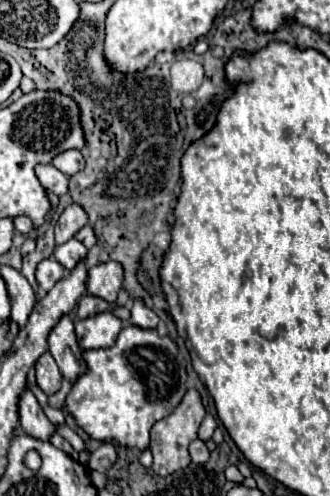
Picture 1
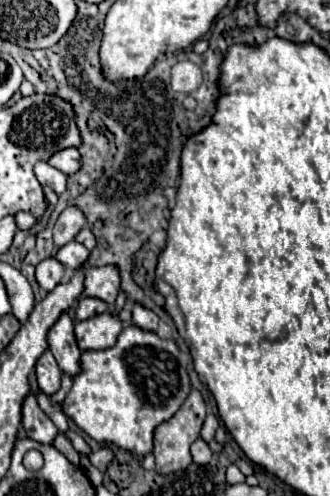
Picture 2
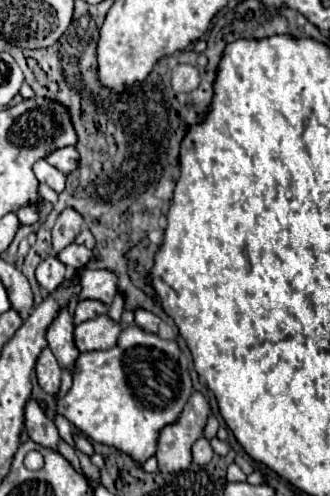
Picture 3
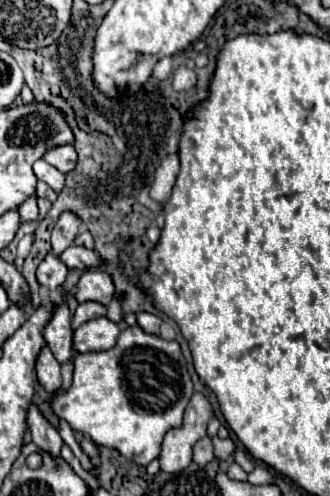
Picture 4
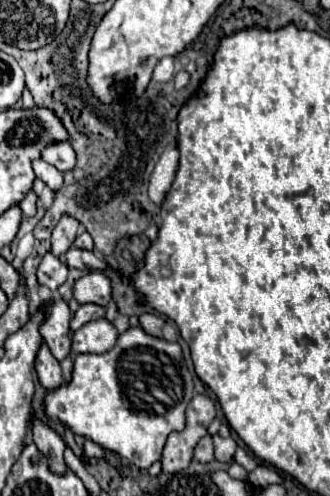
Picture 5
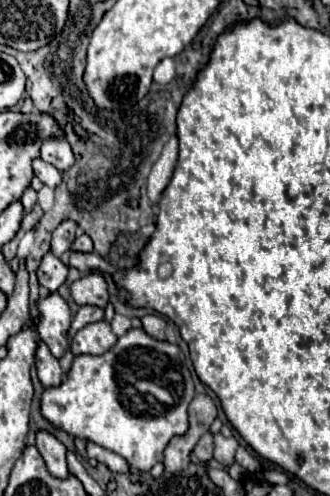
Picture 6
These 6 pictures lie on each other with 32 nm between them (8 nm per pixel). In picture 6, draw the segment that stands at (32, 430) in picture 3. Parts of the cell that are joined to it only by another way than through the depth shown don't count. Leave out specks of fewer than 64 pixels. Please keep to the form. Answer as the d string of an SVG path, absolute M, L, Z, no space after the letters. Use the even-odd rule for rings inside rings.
M38 430L36 432L36 448L44 456L46 466L52 476L66 478L70 474L68 466L66 466L66 446L54 434L50 434L46 430Z

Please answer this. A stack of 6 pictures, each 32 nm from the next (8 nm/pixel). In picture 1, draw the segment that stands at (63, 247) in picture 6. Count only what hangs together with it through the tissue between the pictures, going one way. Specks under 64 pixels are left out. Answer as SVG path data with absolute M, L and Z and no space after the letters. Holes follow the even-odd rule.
M80 204L68 206L56 224L56 244L68 242L86 222L88 222L88 214L84 212L84 208L80 208Z

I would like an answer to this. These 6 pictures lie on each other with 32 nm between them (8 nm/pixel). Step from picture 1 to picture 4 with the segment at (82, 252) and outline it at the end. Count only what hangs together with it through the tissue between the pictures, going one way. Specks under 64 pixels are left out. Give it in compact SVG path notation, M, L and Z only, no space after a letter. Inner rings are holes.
M76 244L68 246L62 254L60 254L60 260L68 266L68 268L76 268L76 270L86 270L90 266L98 266L100 260L94 252L90 252L88 248L80 248Z

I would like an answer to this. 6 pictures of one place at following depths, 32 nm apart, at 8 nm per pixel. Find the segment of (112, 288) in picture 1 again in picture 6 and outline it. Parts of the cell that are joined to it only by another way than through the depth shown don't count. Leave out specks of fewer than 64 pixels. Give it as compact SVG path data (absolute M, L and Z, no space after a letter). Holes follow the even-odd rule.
M90 272L72 284L72 298L78 306L92 304L104 308L108 304L108 284L100 272Z

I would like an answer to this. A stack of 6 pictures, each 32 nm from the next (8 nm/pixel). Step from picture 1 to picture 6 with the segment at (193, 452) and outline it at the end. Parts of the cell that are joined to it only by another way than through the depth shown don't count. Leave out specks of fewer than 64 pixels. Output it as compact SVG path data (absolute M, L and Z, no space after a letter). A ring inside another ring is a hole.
M206 432L206 434L198 440L198 444L196 444L196 448L194 448L194 456L196 456L196 460L200 460L202 464L206 464L208 460L212 460L212 452L214 452L212 434Z

